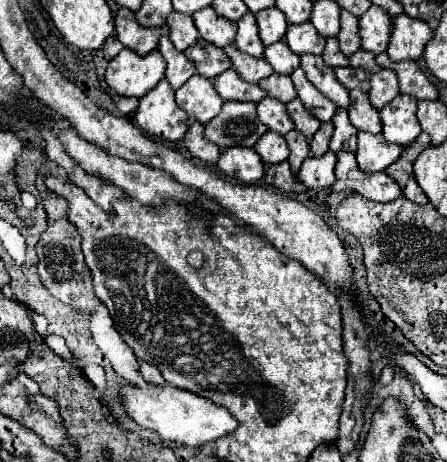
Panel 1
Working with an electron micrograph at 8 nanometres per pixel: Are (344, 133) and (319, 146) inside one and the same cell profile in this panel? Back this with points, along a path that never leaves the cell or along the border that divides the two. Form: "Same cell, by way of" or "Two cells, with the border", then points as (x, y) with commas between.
Two cells, with the border (329, 150), (329, 143), (332, 137), (332, 132), (334, 131), (334, 126), (332, 126), (331, 120)

